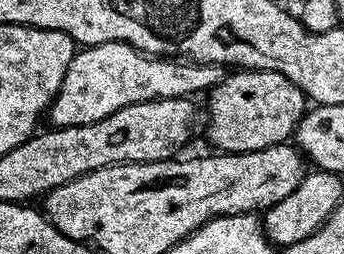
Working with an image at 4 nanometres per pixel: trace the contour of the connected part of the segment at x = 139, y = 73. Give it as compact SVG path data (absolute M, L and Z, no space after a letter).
M107 43L106 45L98 45L97 47L85 47L77 50L75 54L73 54L70 65L66 69L66 77L62 81L62 85L58 89L58 93L54 98L52 98L52 102L47 108L46 115L47 118L52 118L52 121L50 121L52 127L77 127L78 125L90 125L94 121L102 121L106 117L110 117L110 113L114 113L126 105L145 103L151 99L183 99L185 97L196 97L199 96L199 91L204 91L203 93L211 92L212 88L224 78L225 74L225 68L215 63L193 63L191 59L147 55L144 52L139 51L138 48L131 47L128 43Z

